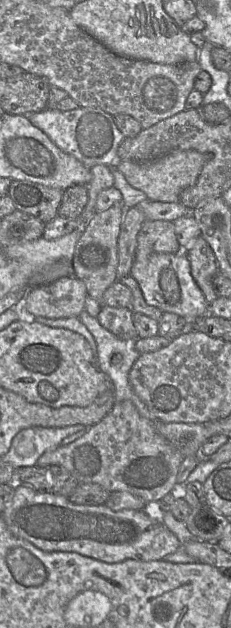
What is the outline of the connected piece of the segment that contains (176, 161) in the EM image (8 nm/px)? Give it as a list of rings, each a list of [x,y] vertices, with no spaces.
[[[195,150],[173,151],[149,161],[117,162],[117,169],[134,188],[144,192],[150,201],[180,202],[180,193],[194,185],[205,164],[205,157]]]

